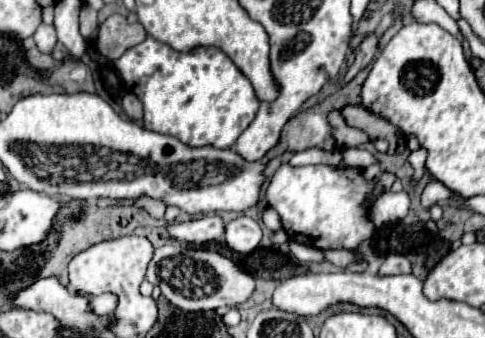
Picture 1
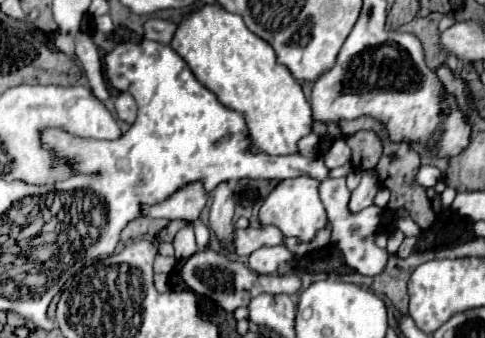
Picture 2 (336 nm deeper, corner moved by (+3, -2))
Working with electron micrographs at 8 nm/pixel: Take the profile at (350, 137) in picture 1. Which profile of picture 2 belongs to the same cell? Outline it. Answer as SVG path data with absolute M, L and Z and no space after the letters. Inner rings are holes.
M357 131L355 135L349 135L345 141L353 151L351 161L357 171L373 169L377 165L383 145L381 145L381 139L373 131Z

